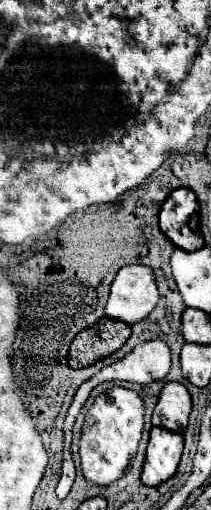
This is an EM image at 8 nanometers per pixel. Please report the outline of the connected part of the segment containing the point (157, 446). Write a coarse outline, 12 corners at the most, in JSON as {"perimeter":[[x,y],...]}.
{"perimeter":[[154,427],[142,483],[166,483],[176,473],[184,437]]}

